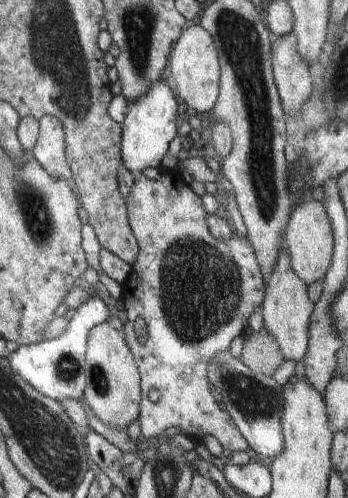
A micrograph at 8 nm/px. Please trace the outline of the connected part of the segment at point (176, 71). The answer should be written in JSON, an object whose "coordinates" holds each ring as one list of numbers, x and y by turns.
{"coordinates":[[191,25,181,32,169,56,169,69,173,85,177,85,176,94,187,103,189,112,211,113,219,99,221,71,217,47,201,25]]}

